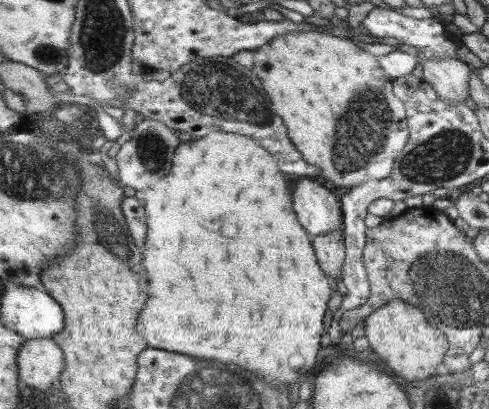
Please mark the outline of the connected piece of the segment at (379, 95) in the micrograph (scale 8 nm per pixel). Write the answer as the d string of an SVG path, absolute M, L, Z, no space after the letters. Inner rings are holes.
M291 31L253 50L251 69L267 92L275 114L283 120L291 144L318 168L318 175L330 187L341 192L392 176L397 155L407 146L407 126L403 106L391 94L391 78L379 68L375 56L357 48L349 38L335 38L334 32Z

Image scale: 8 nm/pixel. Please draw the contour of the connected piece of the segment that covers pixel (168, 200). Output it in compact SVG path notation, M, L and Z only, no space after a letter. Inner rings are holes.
M213 131L201 138L191 137L190 141L179 144L172 158L171 170L163 179L149 184L149 190L143 192L143 208L147 216L147 238L143 244L143 252L145 272L149 272L149 304L137 314L137 328L141 328L141 334L145 336L145 340L149 340L148 348L183 353L197 359L237 364L241 368L249 368L249 372L257 372L257 376L261 376L261 380L269 380L273 388L287 388L289 384L295 384L296 387L305 372L309 373L309 368L315 366L315 358L319 352L319 336L323 332L325 302L329 300L331 288L326 275L321 272L320 266L317 266L305 230L295 220L295 214L291 210L291 192L287 190L283 176L285 174L277 170L269 154L261 150L255 140L245 136Z

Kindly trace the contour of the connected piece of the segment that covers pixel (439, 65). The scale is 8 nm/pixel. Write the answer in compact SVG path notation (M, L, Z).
M456 57L423 59L419 62L422 78L445 103L464 103L470 95L470 67Z

